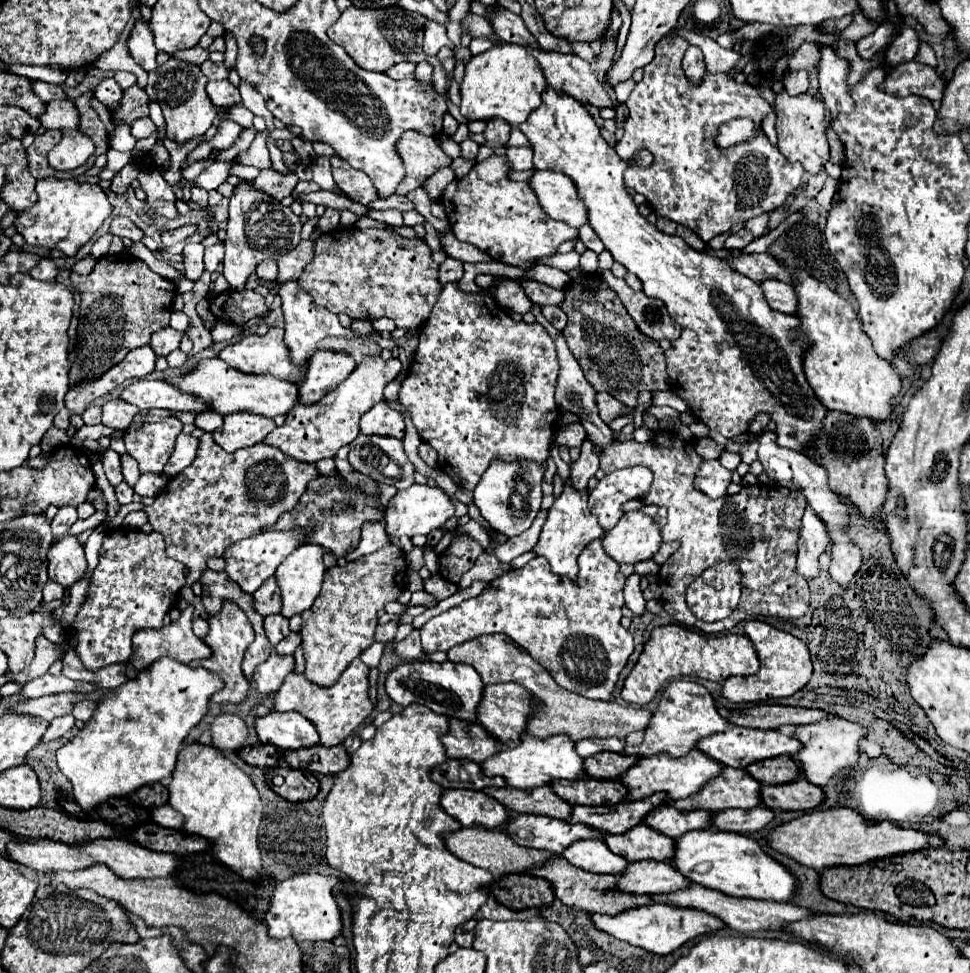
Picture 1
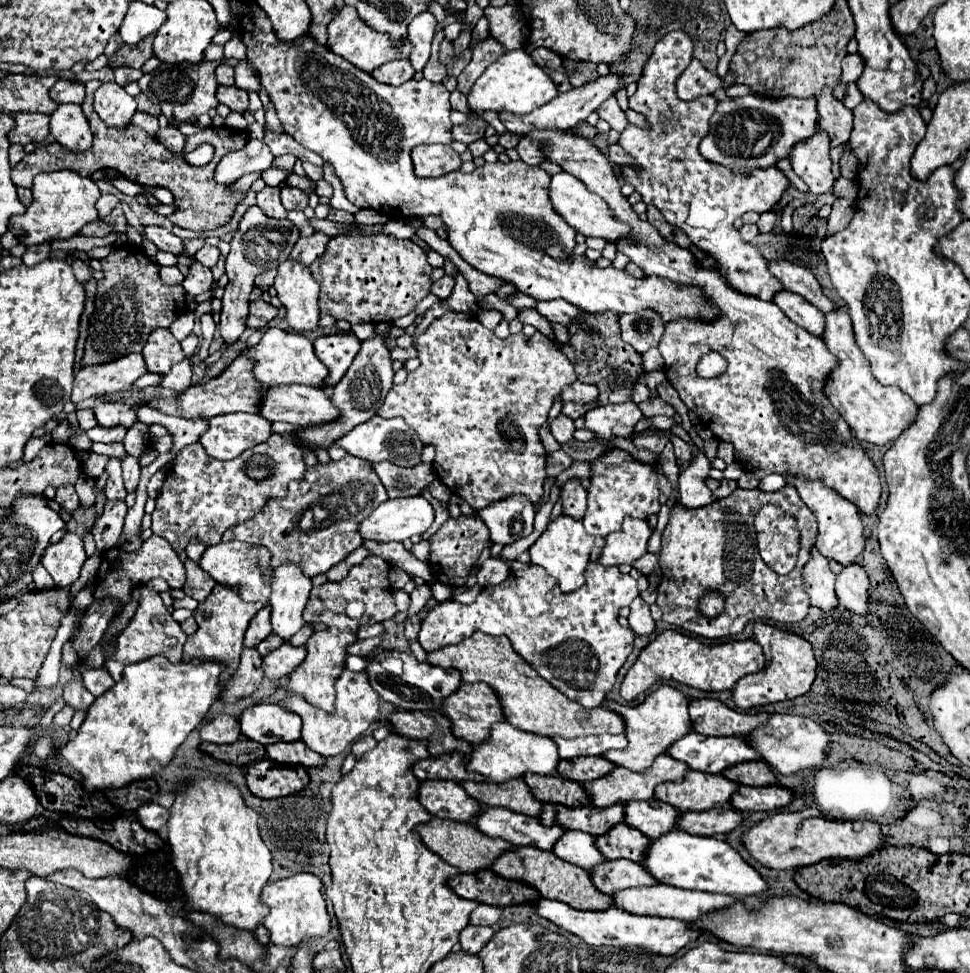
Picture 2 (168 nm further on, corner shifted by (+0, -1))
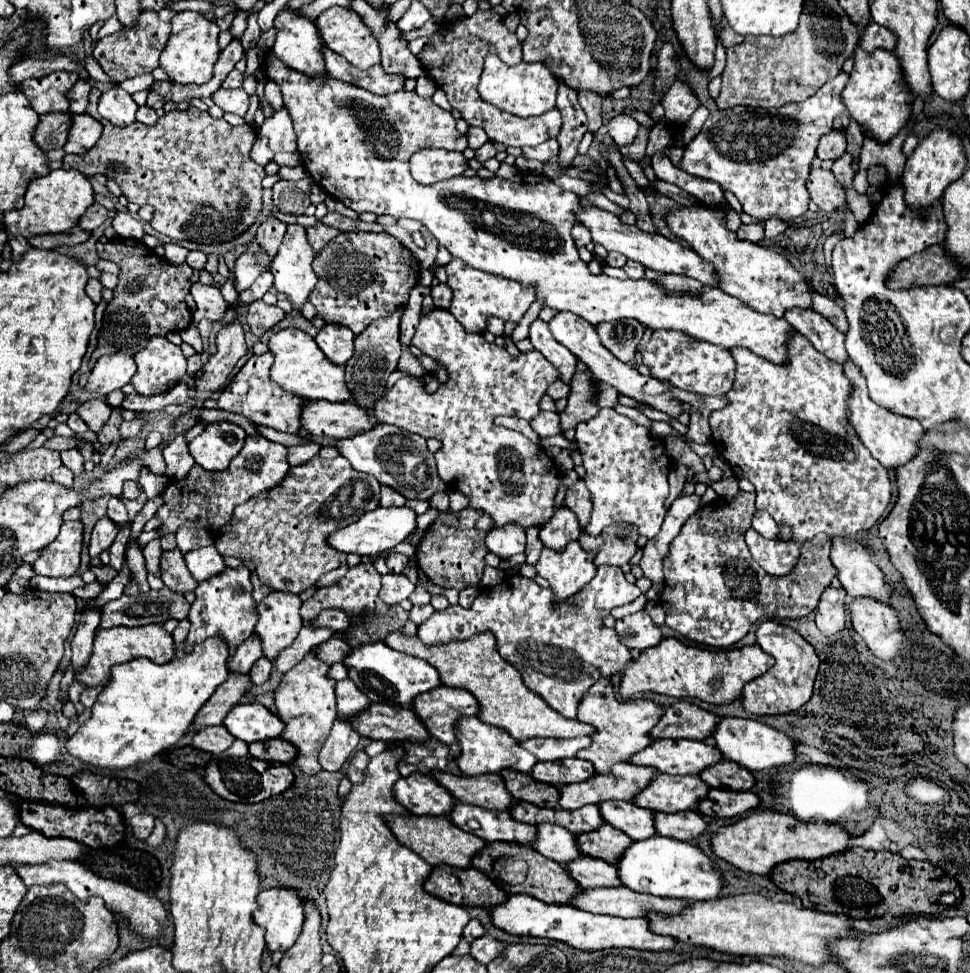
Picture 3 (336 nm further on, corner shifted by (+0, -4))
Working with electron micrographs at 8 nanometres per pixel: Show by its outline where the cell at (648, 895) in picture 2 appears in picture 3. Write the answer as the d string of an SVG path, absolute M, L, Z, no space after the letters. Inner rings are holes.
M593 888L583 890L571 902L573 906L591 914L609 914L621 918L645 916L649 912L657 914L679 914L691 902L679 902L675 898L655 898L653 894L639 894L635 890L619 888Z

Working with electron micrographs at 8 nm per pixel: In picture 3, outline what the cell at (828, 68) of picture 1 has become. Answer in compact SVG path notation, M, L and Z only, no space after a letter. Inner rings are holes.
M831 130L819 140L817 156L821 160L837 160L845 152L845 132L843 130Z

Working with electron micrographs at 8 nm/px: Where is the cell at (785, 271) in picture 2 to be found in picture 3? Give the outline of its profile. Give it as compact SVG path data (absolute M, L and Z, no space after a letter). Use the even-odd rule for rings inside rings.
M819 292L811 294L811 300L813 300L813 302L811 302L811 304L813 304L813 310L819 312L819 314L823 314L825 318L829 318L829 322L831 322L833 326L837 326L839 332L845 332L845 330L849 328L841 304L837 304L837 302L833 302L833 300L821 296Z

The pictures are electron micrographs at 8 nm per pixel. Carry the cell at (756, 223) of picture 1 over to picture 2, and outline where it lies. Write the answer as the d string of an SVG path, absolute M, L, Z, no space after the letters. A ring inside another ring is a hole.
M767 211L767 213L763 213L763 215L759 217L757 227L759 227L761 233L769 233L769 231L775 227L775 221L777 221L777 215L771 213L771 211Z

